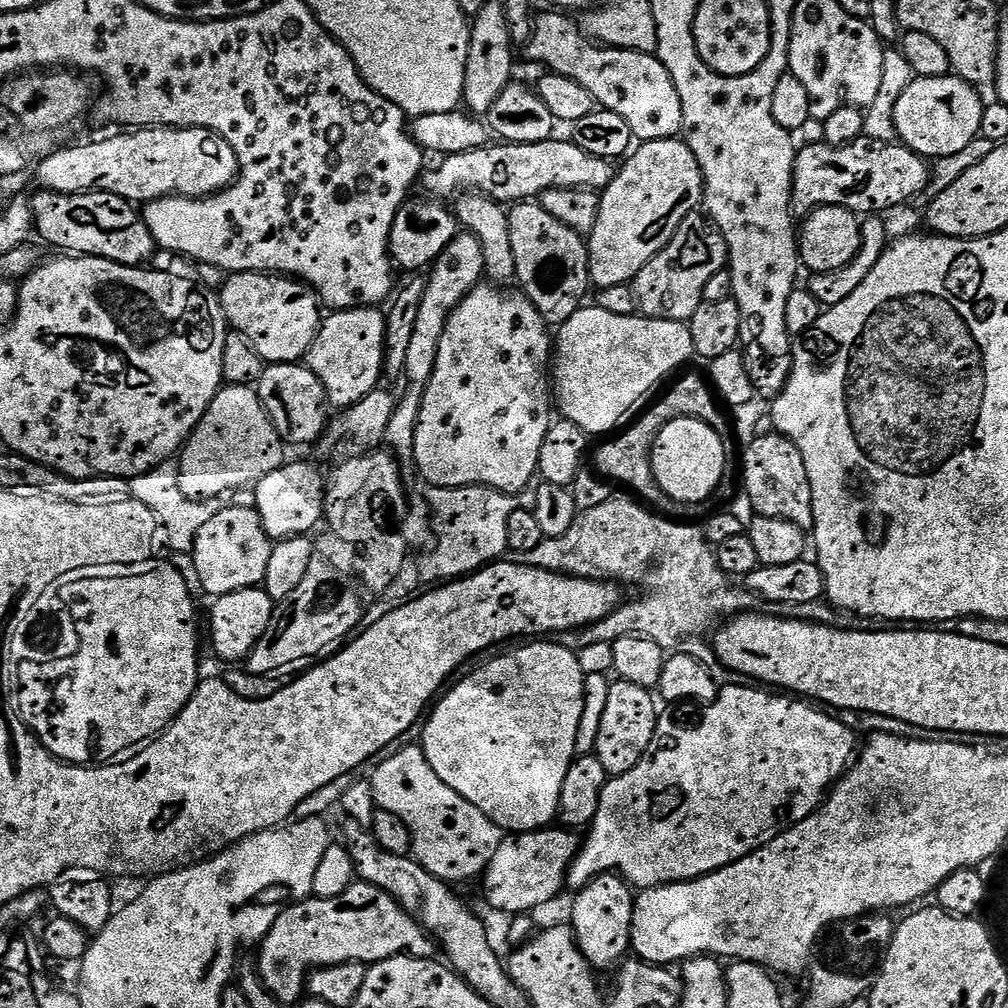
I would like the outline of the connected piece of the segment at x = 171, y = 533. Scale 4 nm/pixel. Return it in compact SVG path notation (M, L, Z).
M164 461L156 468L144 472L140 476L129 479L131 486L131 499L142 502L155 514L157 523L162 527L163 533L171 546L173 553L191 553L194 538L198 531L210 522L211 518L220 514L226 508L232 508L235 491L224 490L220 495L206 501L194 501L182 494L179 478L179 467L173 461Z

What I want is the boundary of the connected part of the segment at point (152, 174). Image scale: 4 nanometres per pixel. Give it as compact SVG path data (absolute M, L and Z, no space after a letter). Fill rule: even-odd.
M138 128L124 130L121 136L108 136L105 140L92 140L89 144L76 144L73 148L60 148L52 152L36 168L36 180L41 189L62 194L79 192L105 192L118 194L129 202L160 200L163 196L190 196L203 198L232 187L240 175L236 152L216 132L208 128Z

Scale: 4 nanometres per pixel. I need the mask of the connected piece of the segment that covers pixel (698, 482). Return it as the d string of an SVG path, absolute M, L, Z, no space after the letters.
M689 416L670 422L664 427L662 434L658 434L652 447L650 475L655 487L661 488L671 500L680 504L703 504L711 501L712 491L719 486L720 479L724 476L724 463L728 460L728 452L724 448L727 448L726 442L706 422Z

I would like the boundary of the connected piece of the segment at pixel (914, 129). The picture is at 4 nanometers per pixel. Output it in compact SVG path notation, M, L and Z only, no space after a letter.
M955 74L942 78L915 77L906 86L894 108L894 126L897 128L899 143L933 161L966 151L978 140L982 126L985 101L980 100L976 92L979 91L973 85Z

